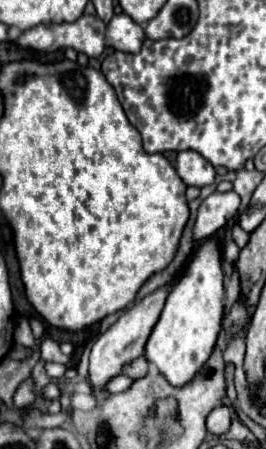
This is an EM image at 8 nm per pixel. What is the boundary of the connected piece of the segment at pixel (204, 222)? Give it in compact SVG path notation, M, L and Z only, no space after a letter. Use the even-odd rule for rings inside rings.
M231 190L231 192L215 192L211 196L207 196L199 210L197 210L197 218L195 218L195 226L193 226L193 240L201 242L213 234L217 234L219 230L223 230L227 226L227 222L235 216L237 208L239 208L239 196Z

